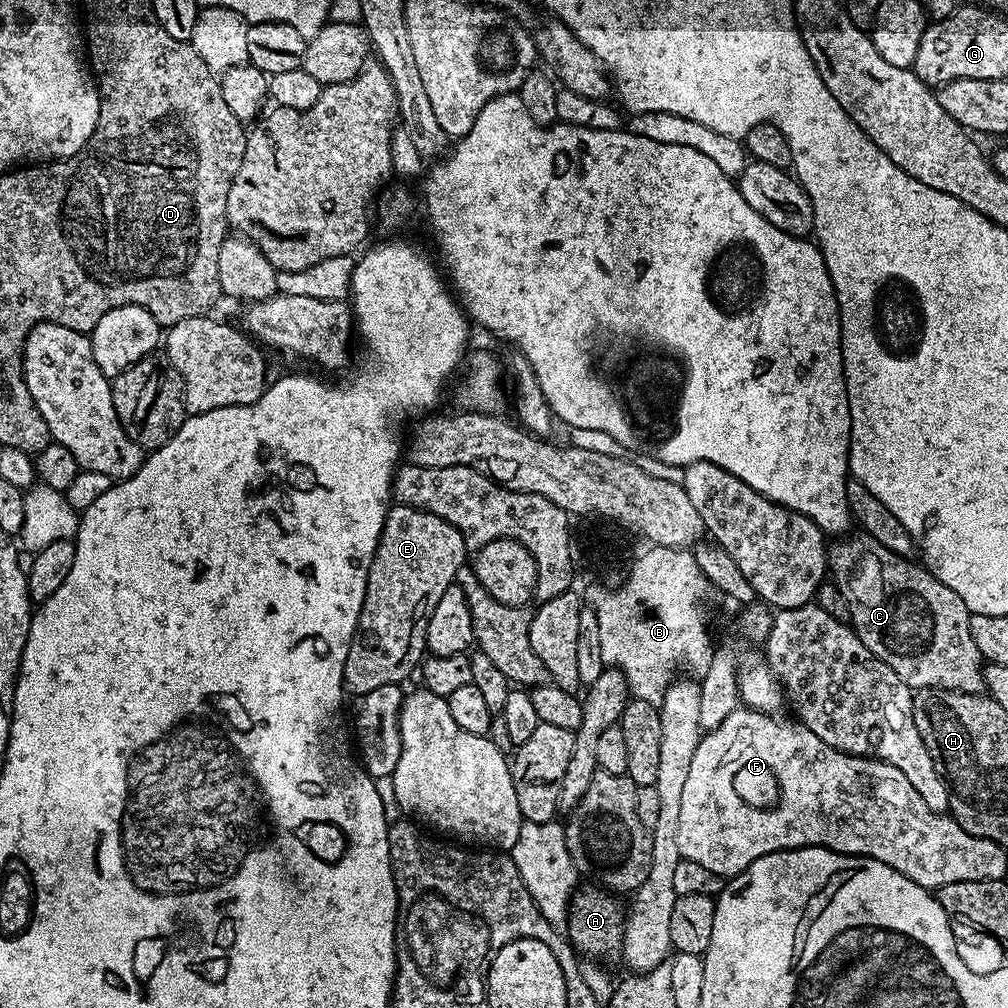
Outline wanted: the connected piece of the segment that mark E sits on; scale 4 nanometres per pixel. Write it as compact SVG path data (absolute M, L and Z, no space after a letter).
M393 503L389 507L384 515L380 541L370 562L366 598L362 602L356 633L346 654L344 686L351 695L353 692L353 697L370 694L370 690L378 690L378 686L403 685L404 679L411 672L413 675L417 671L418 665L426 656L426 626L430 622L430 614L434 614L438 598L446 594L446 590L465 567L464 544L466 548L465 533L450 526L446 518L438 518L438 514L430 514L405 504Z

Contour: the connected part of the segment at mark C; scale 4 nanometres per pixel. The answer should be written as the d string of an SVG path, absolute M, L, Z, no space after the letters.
M863 534L845 535L826 552L831 579L850 606L850 627L909 688L945 688L955 692L985 691L982 657L970 634L966 602L915 559L886 550Z

